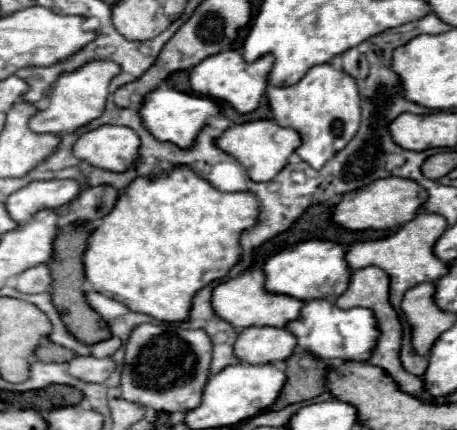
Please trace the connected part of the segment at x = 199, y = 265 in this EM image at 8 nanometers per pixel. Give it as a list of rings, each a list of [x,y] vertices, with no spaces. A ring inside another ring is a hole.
[[[176,168],[174,172],[166,174],[164,178],[154,178],[154,180],[146,180],[146,178],[138,178],[134,180],[126,192],[118,198],[114,210],[104,216],[102,224],[90,234],[90,240],[88,240],[88,248],[84,252],[84,270],[88,272],[86,276],[86,282],[88,282],[88,290],[92,292],[98,292],[106,298],[112,298],[112,300],[118,300],[122,304],[126,304],[130,310],[134,312],[142,312],[142,314],[148,314],[160,322],[186,322],[190,318],[190,310],[192,310],[192,302],[194,302],[194,294],[208,286],[210,282],[214,280],[220,280],[228,274],[230,266],[234,266],[234,260],[236,264],[240,262],[242,258],[242,248],[240,248],[240,234],[244,230],[250,230],[258,220],[258,200],[252,192],[234,192],[234,194],[228,194],[228,192],[220,192],[218,188],[210,186],[202,176],[198,176],[192,168]],[[226,254],[232,256],[232,262],[226,264]]]

